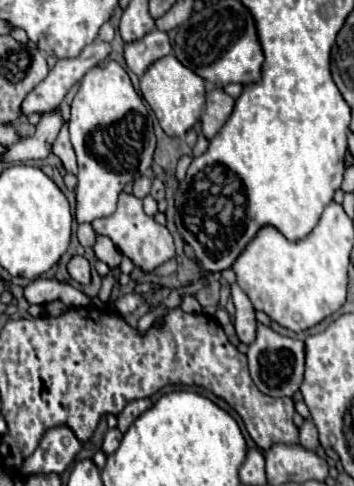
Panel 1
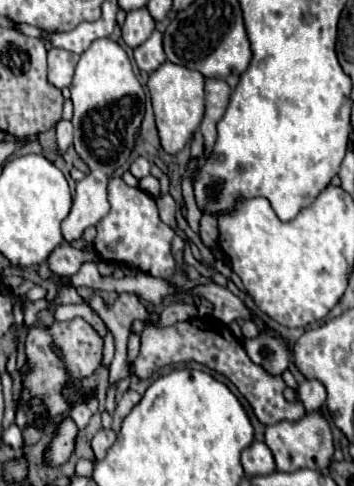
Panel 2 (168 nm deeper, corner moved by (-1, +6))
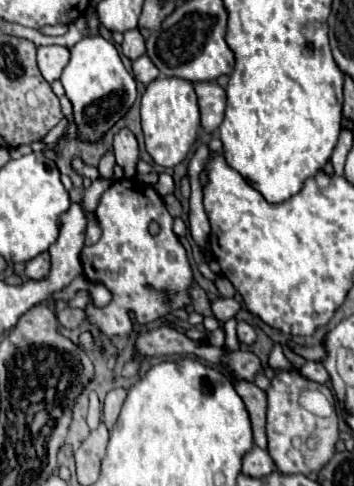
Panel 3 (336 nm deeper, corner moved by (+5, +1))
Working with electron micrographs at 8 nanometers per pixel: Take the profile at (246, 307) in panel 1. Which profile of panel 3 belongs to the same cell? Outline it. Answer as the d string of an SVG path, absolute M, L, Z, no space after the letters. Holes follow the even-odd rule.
M239 322L239 324L237 324L237 336L239 336L241 342L253 344L253 340L255 340L255 330L253 330L253 326L249 326L247 322Z

